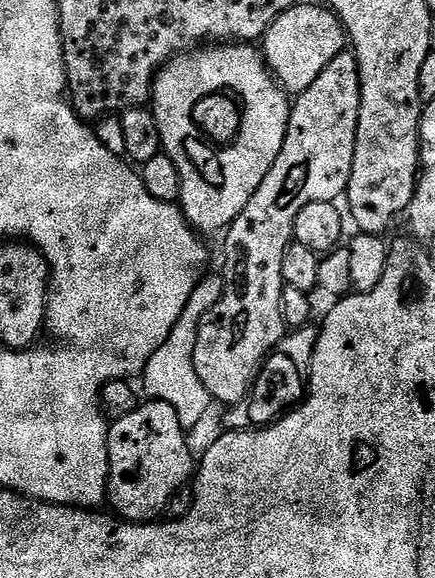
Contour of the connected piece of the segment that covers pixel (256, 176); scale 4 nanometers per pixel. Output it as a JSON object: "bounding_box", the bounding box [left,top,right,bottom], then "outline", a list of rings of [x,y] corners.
{"bounding_box":[152,43,291,234],"outline":[[[210,43],[205,47],[195,47],[189,51],[177,53],[159,69],[154,76],[152,90],[152,112],[156,119],[156,127],[160,131],[162,152],[168,154],[172,163],[176,163],[176,171],[180,175],[180,208],[187,221],[194,226],[199,234],[214,233],[225,230],[248,207],[248,199],[256,195],[256,187],[264,183],[264,175],[272,171],[272,163],[276,163],[276,155],[284,147],[284,135],[290,122],[291,98],[285,89],[274,80],[274,75],[266,66],[266,59],[253,44],[250,43]]]}

